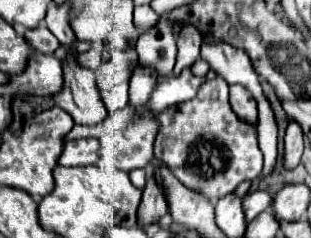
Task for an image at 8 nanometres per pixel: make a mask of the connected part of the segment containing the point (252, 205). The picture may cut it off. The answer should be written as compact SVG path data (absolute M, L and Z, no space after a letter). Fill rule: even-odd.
M257 190L257 192L247 194L243 198L243 210L245 210L247 222L251 222L263 210L269 210L271 204L273 204L273 196L275 196L273 192L263 192L263 190Z

